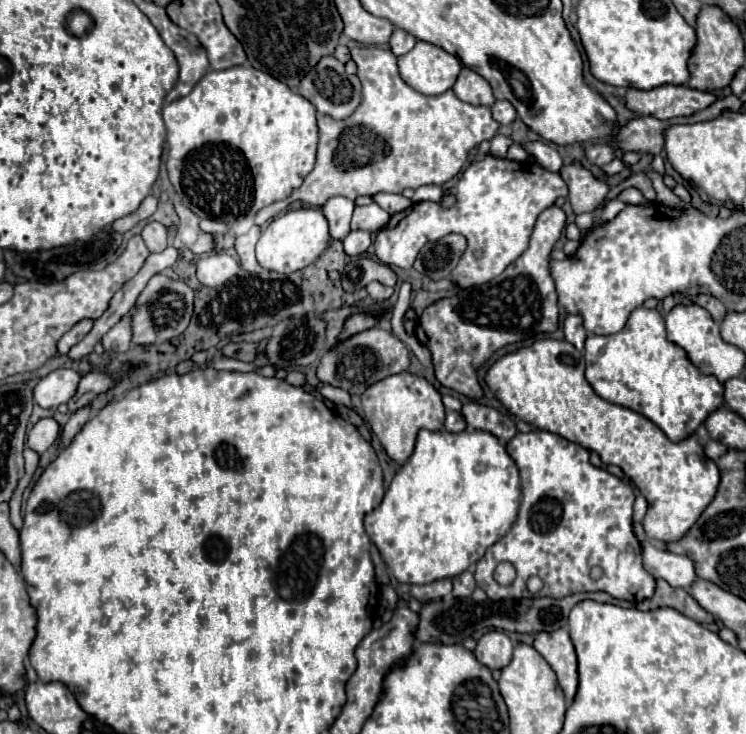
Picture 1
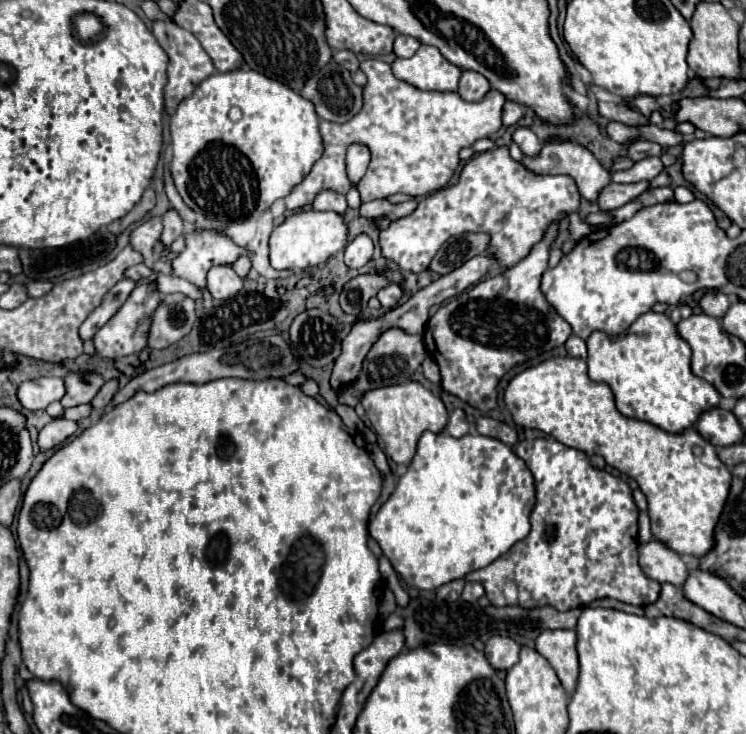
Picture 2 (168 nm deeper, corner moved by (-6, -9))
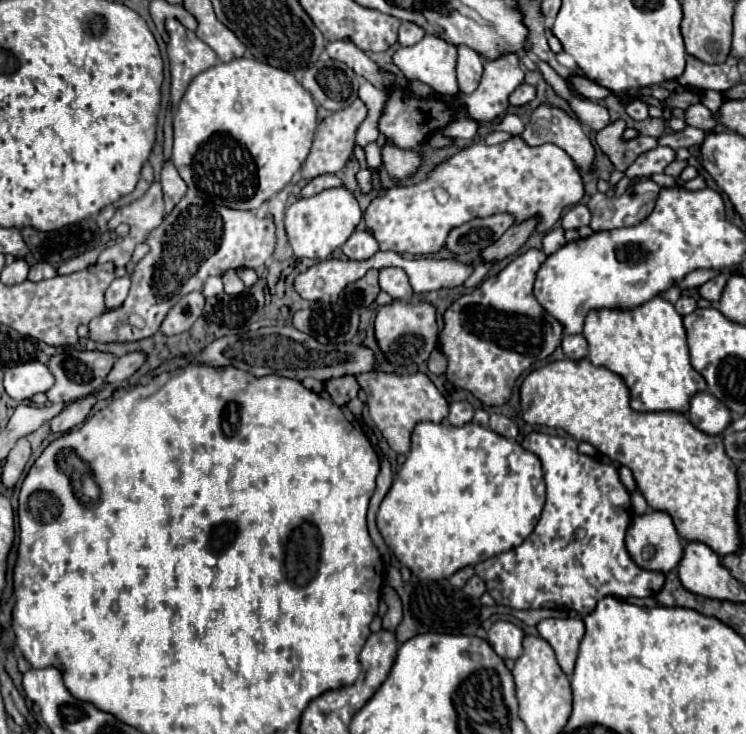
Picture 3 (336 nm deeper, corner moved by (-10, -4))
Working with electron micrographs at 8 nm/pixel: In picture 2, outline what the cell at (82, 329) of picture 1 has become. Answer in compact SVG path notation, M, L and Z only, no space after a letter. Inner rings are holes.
M122 280L118 282L106 296L104 302L84 320L84 324L80 326L80 338L82 340L92 340L94 334L118 312L118 308L128 300L130 292L134 290L136 282L134 280Z

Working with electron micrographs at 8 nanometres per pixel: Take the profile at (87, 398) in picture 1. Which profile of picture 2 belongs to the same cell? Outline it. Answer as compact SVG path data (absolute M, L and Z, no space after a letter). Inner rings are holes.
M74 372L68 374L64 382L66 382L66 396L60 400L64 408L90 404L104 384L104 380L98 374L74 374Z

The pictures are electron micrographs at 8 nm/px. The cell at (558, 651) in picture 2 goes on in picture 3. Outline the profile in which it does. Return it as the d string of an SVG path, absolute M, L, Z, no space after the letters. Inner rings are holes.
M580 617L544 619L538 625L538 633L554 647L562 671L570 677L578 657L578 647L584 637L584 621Z

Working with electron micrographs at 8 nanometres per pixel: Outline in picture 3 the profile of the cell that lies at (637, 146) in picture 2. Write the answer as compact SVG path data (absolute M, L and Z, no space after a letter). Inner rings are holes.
M686 127L678 133L672 133L672 135L664 135L660 137L660 145L668 145L672 149L680 149L680 147L692 147L692 145L702 145L704 143L704 137L706 137L706 131L702 129L696 129L696 127Z

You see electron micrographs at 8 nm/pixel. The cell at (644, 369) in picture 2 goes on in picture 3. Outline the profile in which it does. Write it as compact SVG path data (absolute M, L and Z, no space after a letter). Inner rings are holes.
M660 295L638 305L634 309L592 309L584 319L584 339L588 341L588 357L594 365L602 365L616 375L620 375L632 395L632 409L634 411L688 411L690 399L698 391L706 391L706 381L698 371L690 365L686 331L682 325L682 317L676 313L674 305Z

